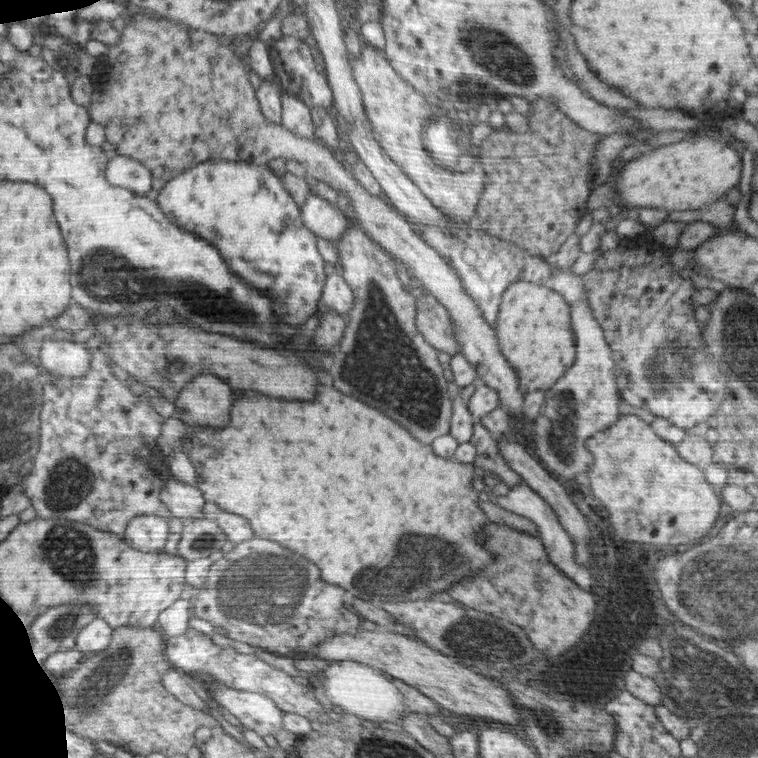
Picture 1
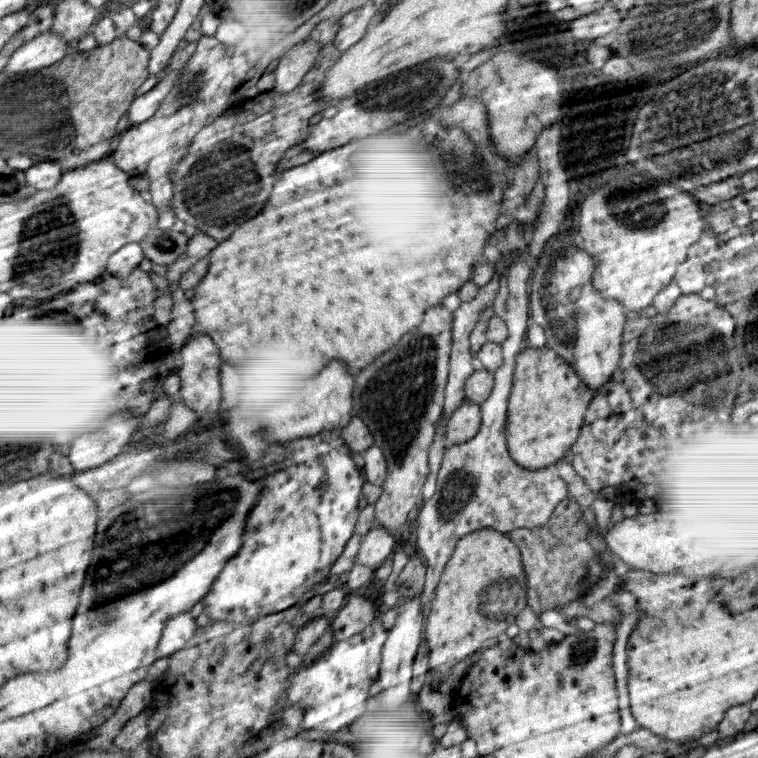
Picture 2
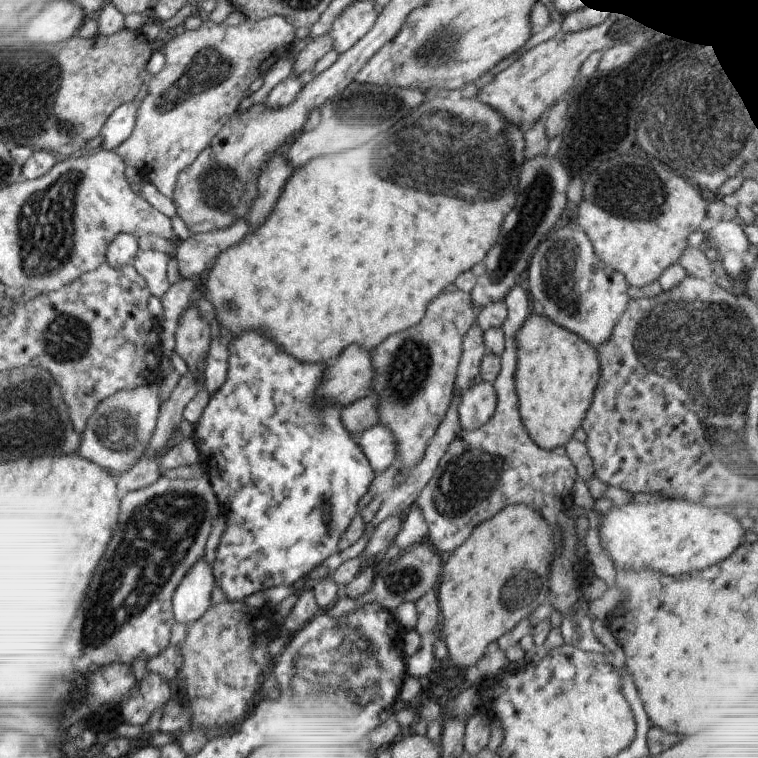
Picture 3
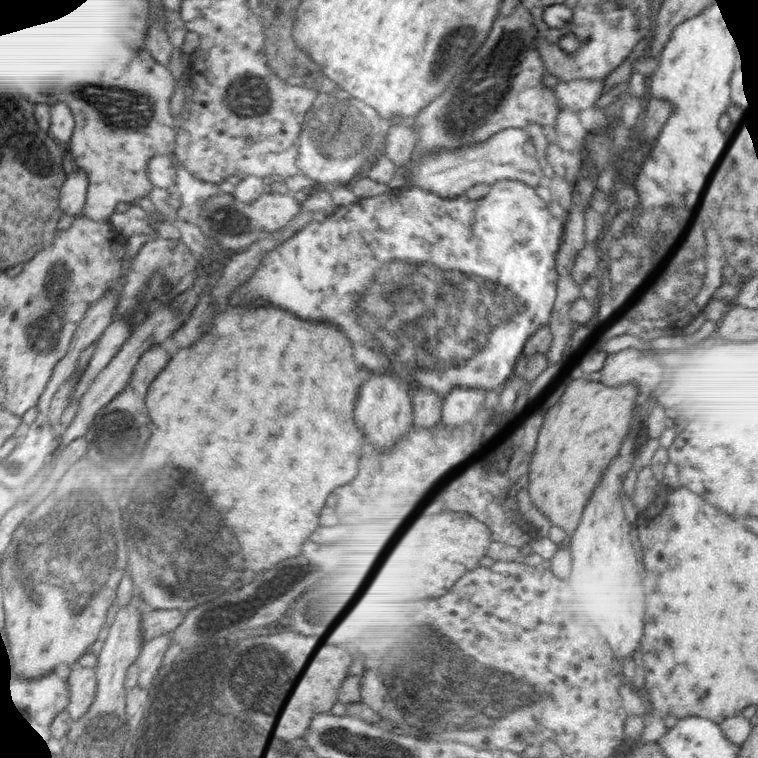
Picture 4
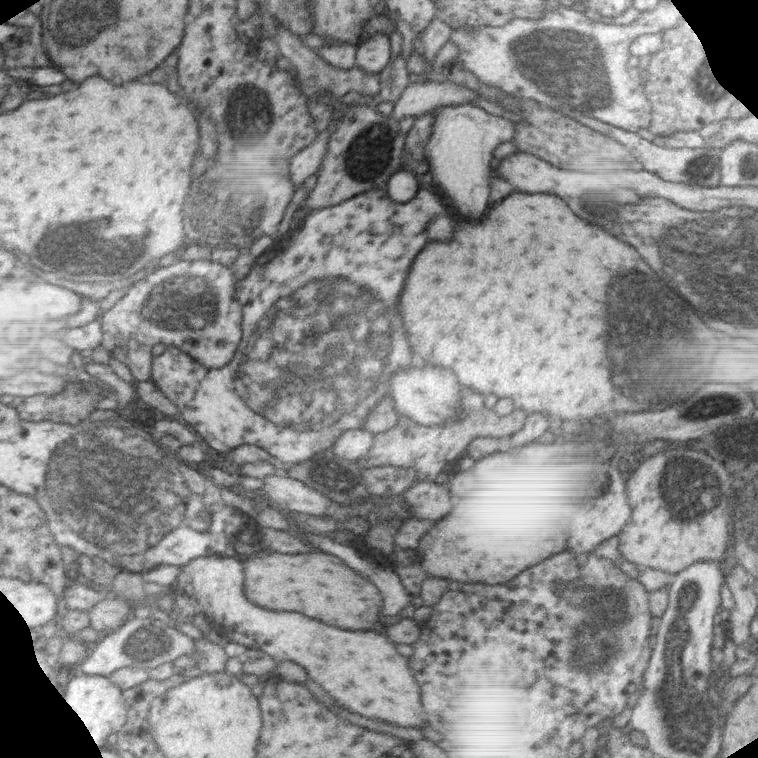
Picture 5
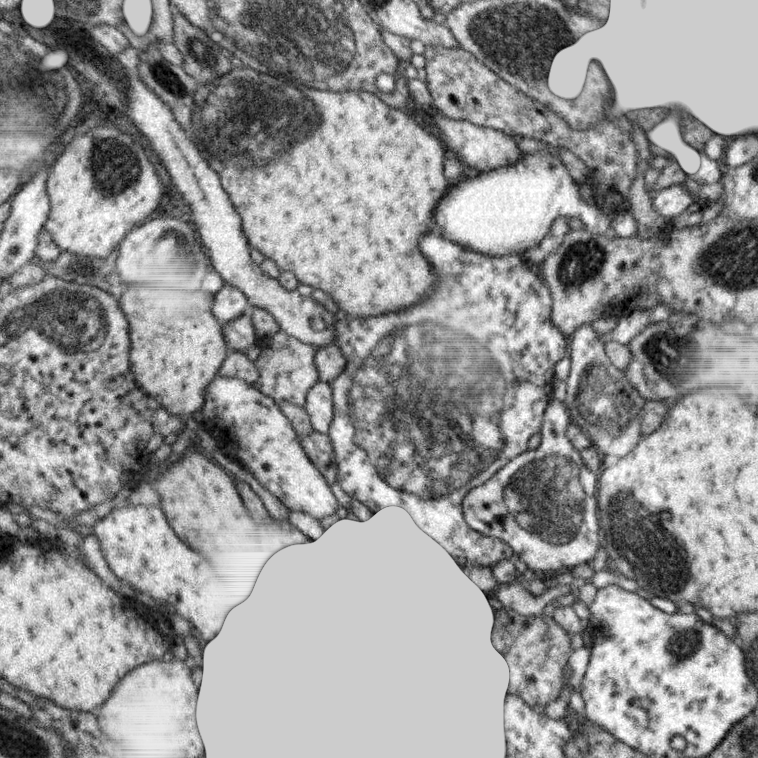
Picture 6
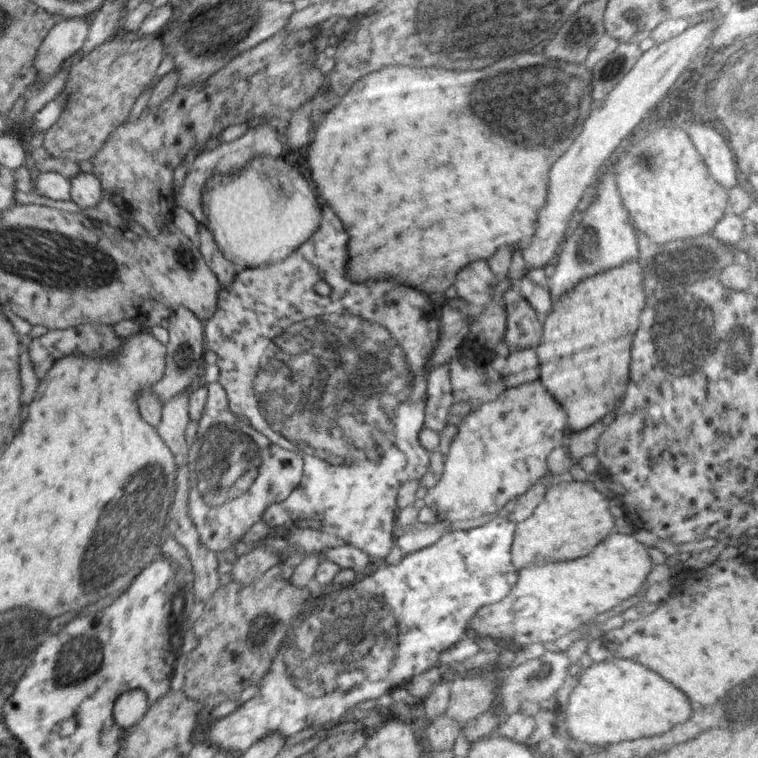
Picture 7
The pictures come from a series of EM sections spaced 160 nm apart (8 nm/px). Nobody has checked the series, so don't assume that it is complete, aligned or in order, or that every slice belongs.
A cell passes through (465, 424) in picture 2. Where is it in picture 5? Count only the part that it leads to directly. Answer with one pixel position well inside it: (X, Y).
(429, 501)

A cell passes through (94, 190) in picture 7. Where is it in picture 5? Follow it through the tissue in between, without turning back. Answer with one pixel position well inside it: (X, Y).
(372, 55)

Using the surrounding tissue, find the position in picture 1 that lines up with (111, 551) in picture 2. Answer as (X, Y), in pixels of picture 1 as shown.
(92, 272)

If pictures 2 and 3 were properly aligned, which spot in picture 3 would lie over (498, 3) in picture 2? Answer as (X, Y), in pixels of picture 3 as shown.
(487, 19)

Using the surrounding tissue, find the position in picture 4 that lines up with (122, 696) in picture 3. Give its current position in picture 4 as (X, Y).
(591, 40)

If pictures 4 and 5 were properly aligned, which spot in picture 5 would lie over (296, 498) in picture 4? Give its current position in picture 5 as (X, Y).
(520, 368)

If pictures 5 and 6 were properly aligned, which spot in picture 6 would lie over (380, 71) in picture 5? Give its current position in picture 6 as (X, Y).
(643, 219)

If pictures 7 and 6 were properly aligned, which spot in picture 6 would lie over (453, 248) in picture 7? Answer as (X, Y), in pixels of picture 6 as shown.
(308, 252)

